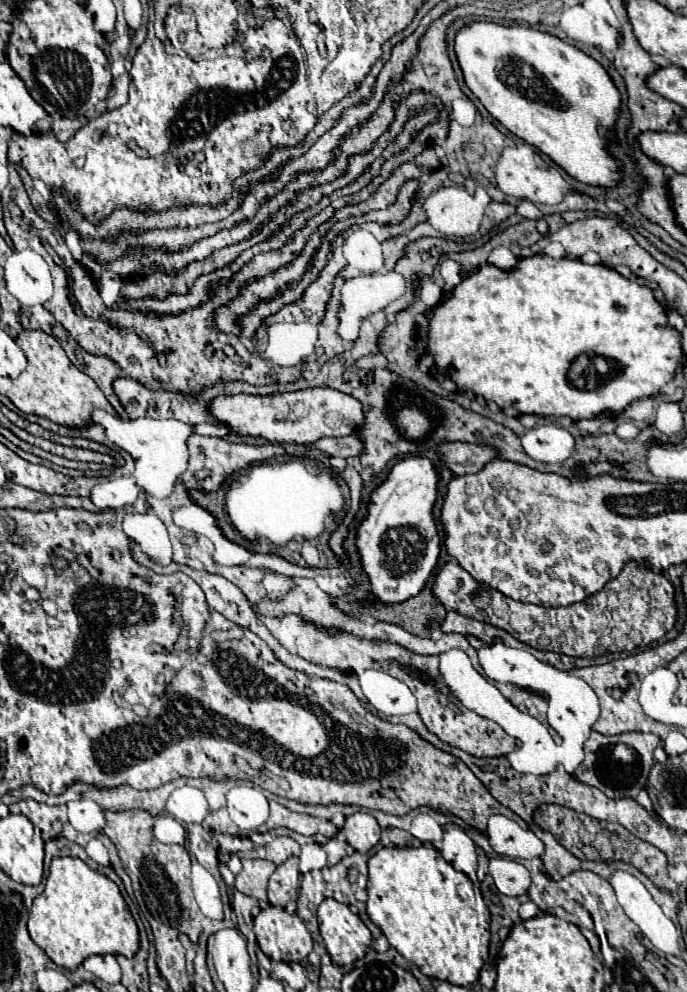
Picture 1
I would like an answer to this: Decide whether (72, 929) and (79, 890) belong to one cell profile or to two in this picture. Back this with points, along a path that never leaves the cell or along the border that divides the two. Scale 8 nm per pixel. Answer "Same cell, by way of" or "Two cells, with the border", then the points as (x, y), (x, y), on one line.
Same cell, by way of (84, 901)

